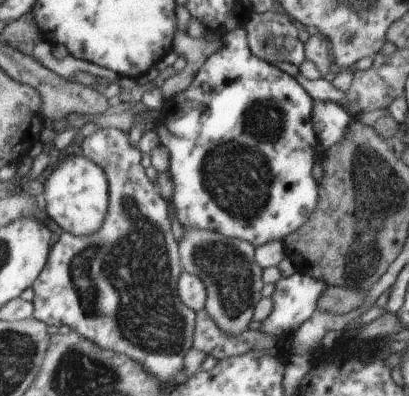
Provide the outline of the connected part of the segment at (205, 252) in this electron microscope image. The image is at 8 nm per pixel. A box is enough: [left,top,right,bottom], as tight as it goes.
[179,226,264,337]

